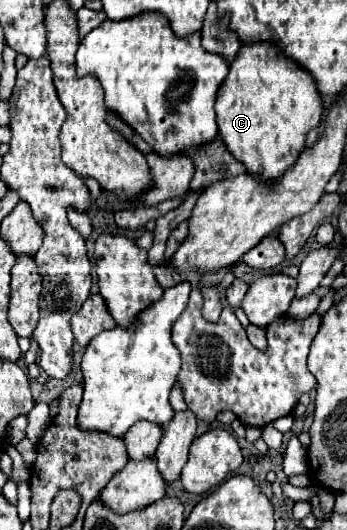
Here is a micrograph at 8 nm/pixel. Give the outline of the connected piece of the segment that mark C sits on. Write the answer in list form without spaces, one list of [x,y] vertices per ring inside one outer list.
[[[267,42],[243,44],[231,62],[217,102],[219,138],[227,150],[247,168],[247,174],[261,176],[265,186],[275,184],[307,148],[307,134],[323,114],[321,96],[309,72],[303,72],[293,60],[279,54],[277,46]]]

